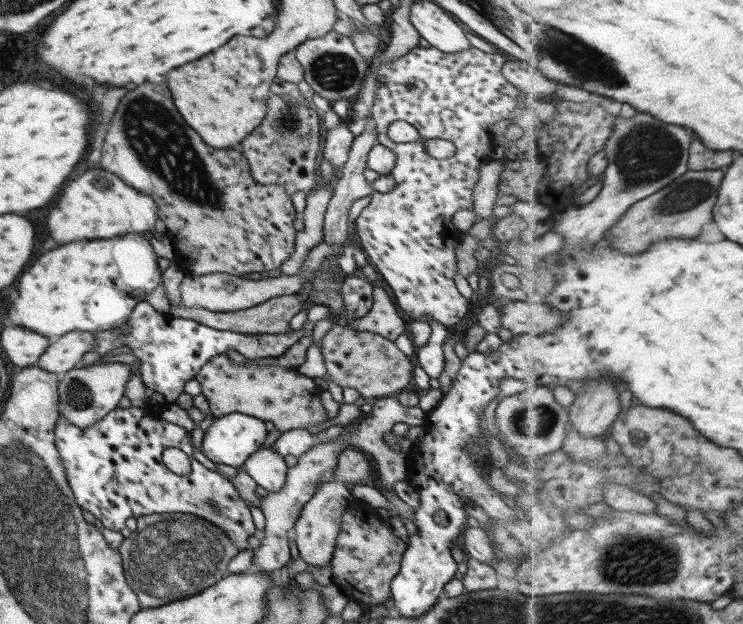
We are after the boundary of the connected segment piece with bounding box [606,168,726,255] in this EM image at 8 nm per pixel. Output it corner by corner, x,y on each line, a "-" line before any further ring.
690,168
680,180
632,206
606,238
614,242
616,249
632,255
644,253
652,249
653,243
664,239
696,239
704,232
706,224
715,222
715,206
724,178
724,170
695,171

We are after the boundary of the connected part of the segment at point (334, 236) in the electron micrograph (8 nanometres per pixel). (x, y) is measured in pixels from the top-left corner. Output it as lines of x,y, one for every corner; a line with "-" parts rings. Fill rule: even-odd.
365,128
364,132
360,136
356,136
350,148
348,160
344,163
344,168
340,170
338,179
335,181
334,194
330,198
330,202
327,206
324,219
324,242
330,244
330,246
338,246
338,248
344,248
349,244
347,237
348,218
350,218
350,206
368,196
374,192
374,188
368,184
368,181
364,177
364,169
367,167
367,158
370,150
378,144
376,128

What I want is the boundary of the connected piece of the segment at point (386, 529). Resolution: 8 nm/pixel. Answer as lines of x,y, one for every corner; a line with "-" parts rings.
354,499
341,513
342,526
331,558
333,584
351,600
369,605
384,604
391,596
391,582
398,574
406,551
405,544
394,535
389,520
383,520
377,510

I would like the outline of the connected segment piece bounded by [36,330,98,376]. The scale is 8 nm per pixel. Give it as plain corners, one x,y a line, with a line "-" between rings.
70,331
50,340
48,348
36,362
38,368
62,376
83,362
86,352
92,351
97,332

